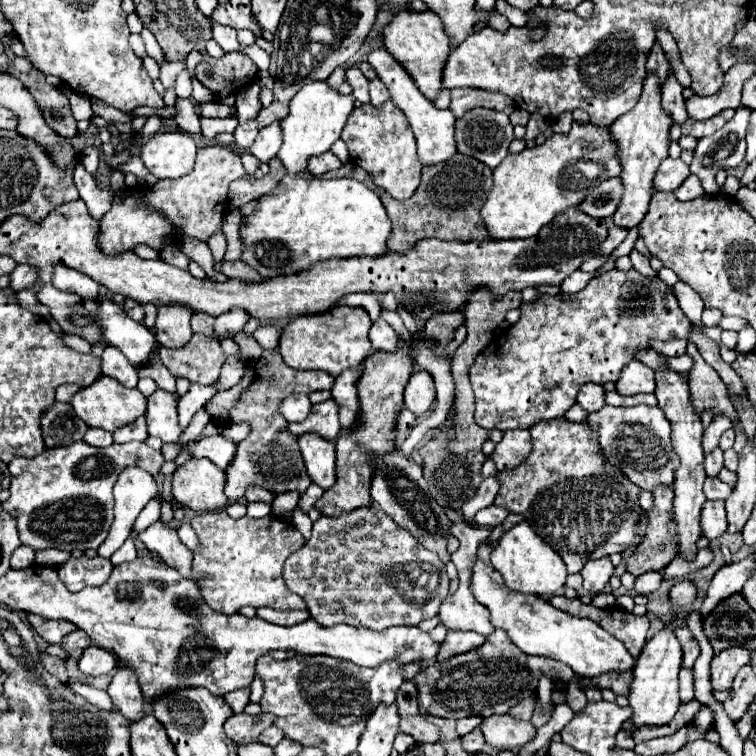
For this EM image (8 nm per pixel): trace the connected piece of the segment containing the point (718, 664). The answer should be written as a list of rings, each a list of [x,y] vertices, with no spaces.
[[[732,646],[714,656],[710,668],[710,682],[714,690],[730,690],[736,672],[750,662],[750,652],[740,646]]]

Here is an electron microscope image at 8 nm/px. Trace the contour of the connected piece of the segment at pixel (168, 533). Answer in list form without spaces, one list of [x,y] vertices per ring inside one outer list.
[[[154,522],[152,526],[148,526],[144,532],[140,532],[140,540],[144,542],[144,546],[150,552],[160,554],[160,558],[176,568],[182,576],[188,576],[190,580],[194,580],[192,576],[192,552],[182,544],[182,540],[178,538],[178,532],[174,528],[168,528],[164,522]]]

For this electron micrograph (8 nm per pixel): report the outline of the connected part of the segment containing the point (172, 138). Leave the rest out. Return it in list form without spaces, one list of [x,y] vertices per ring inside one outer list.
[[[158,132],[146,140],[140,158],[156,178],[180,178],[194,166],[196,150],[194,138],[186,132]]]

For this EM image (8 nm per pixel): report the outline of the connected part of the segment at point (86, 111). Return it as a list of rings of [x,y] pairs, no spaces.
[[[72,94],[70,96],[70,106],[72,106],[72,116],[76,120],[90,120],[92,118],[92,108],[90,100],[82,94]]]

